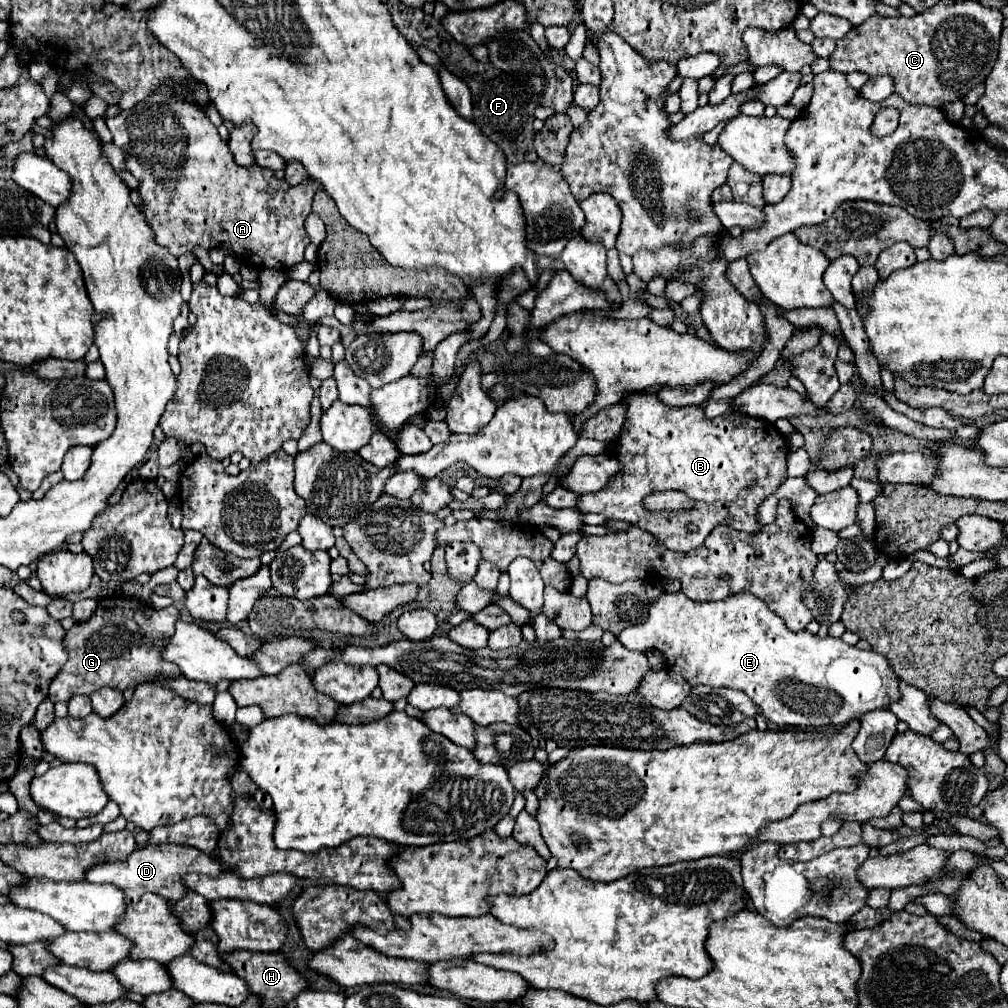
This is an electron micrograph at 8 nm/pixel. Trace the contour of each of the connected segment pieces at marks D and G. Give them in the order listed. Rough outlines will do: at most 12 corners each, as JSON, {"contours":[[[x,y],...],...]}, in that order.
{"contours":[[[151,844],[125,862],[93,866],[87,882],[111,882],[137,904],[145,892],[169,902],[197,872],[229,866],[193,846]],[[103,598],[65,634],[51,702],[179,678],[179,610]]]}

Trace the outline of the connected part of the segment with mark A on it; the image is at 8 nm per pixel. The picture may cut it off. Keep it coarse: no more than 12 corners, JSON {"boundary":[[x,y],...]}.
{"boundary":[[199,106],[107,118],[173,256],[287,270],[317,180],[235,164]]}

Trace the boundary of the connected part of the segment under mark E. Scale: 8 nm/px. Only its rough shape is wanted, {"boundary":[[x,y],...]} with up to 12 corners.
{"boundary":[[749,592],[651,602],[617,640],[779,726],[899,700],[885,656]]}

